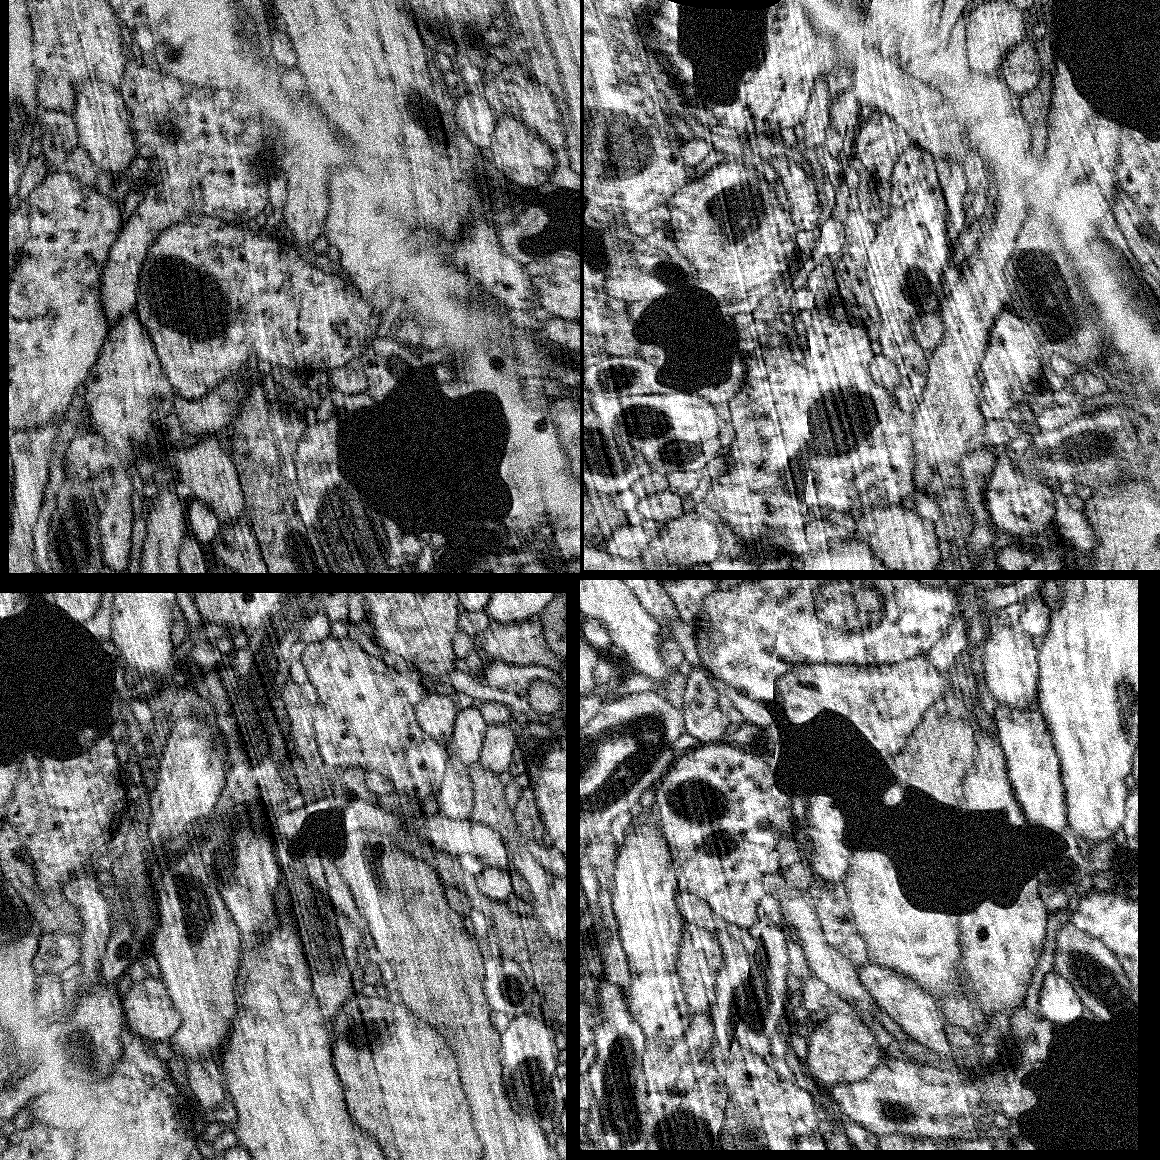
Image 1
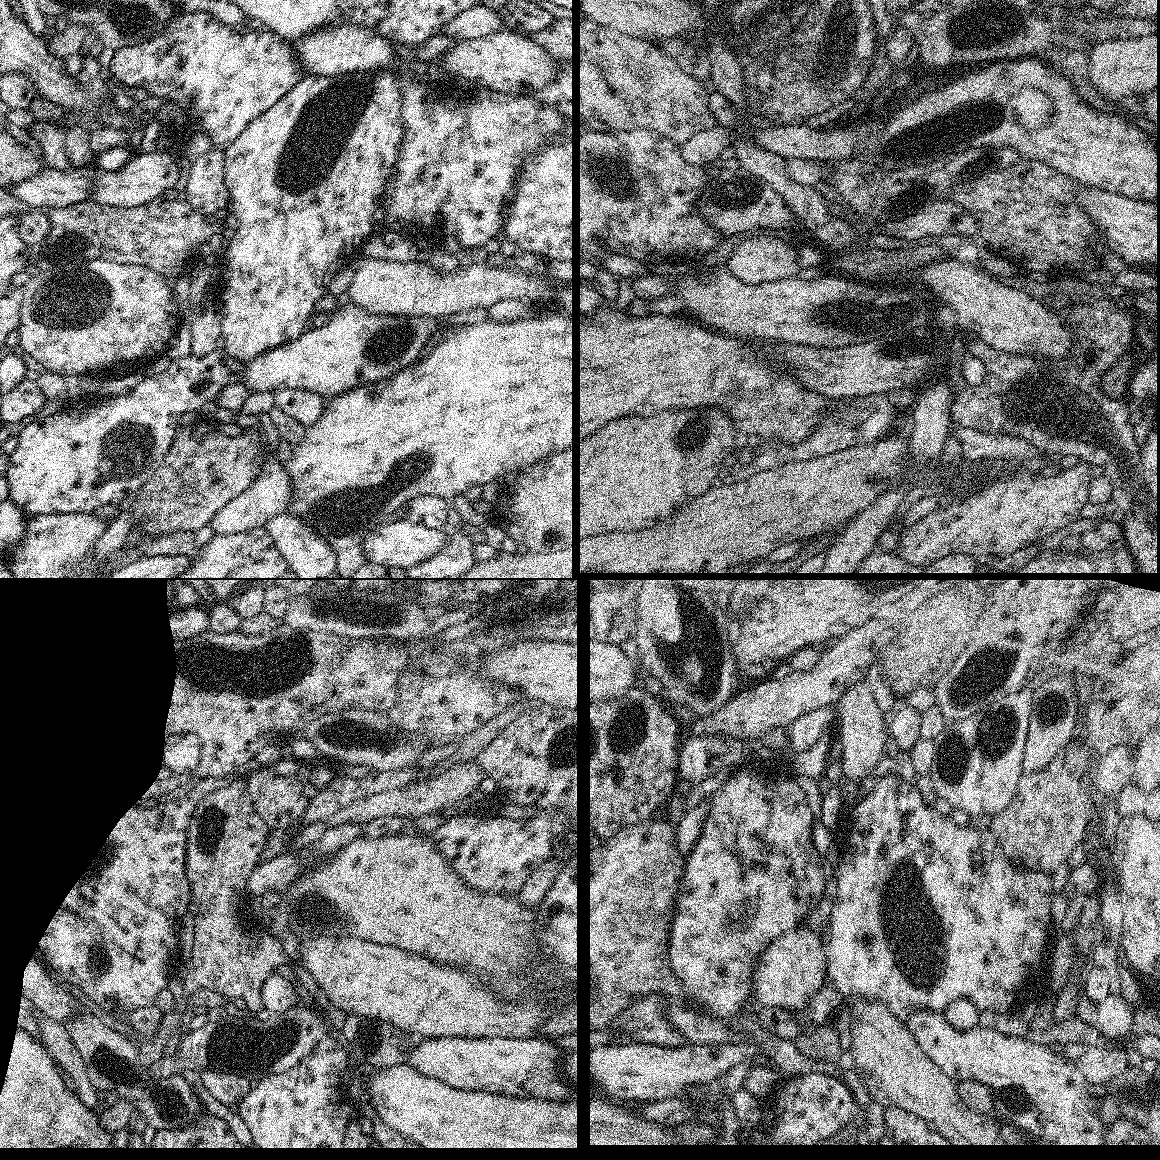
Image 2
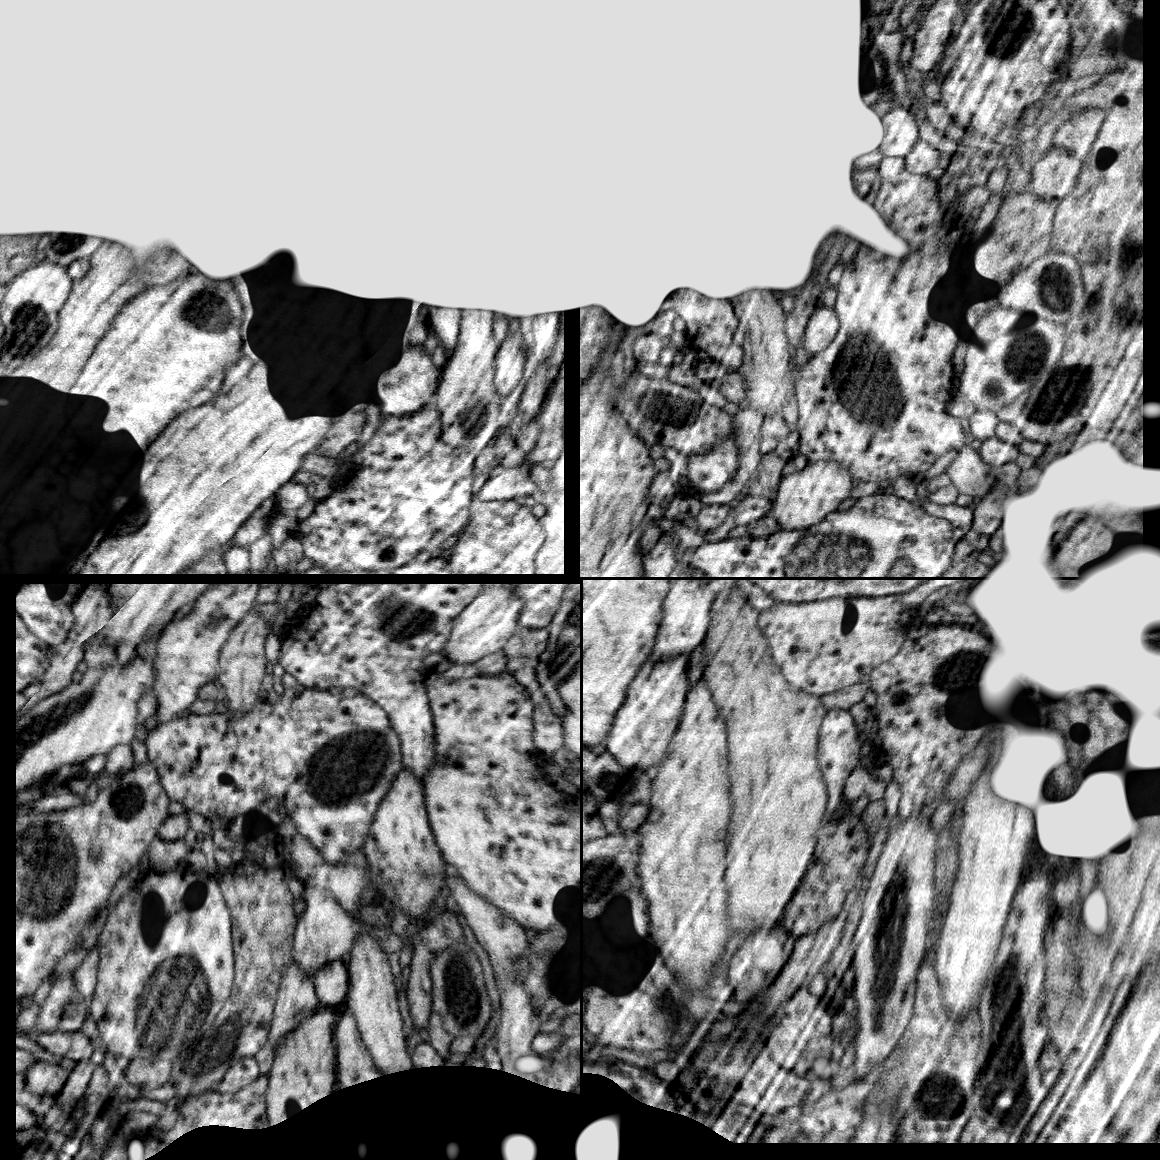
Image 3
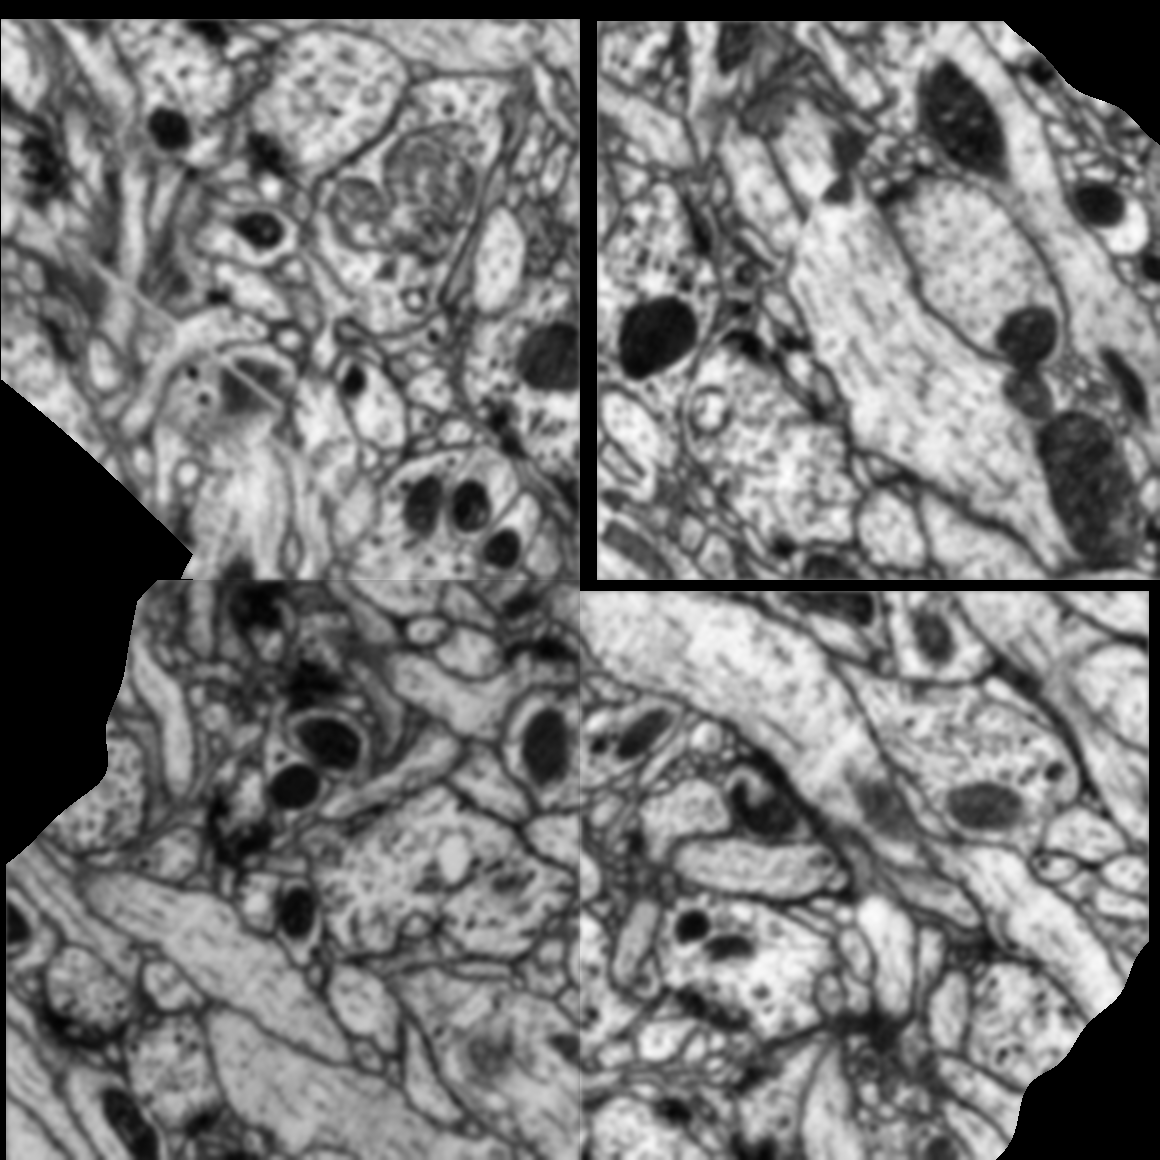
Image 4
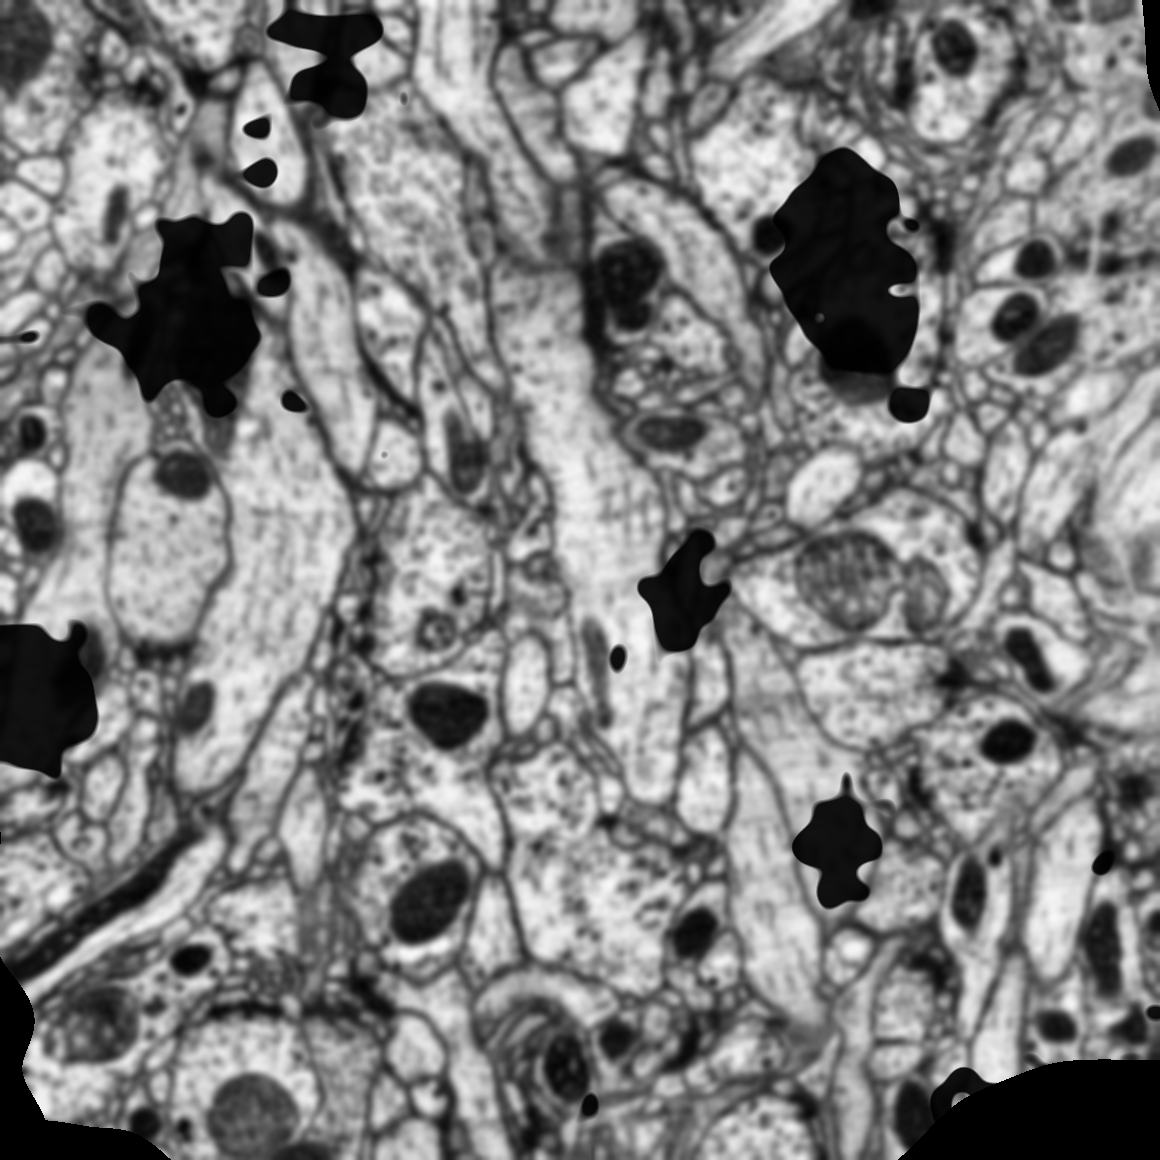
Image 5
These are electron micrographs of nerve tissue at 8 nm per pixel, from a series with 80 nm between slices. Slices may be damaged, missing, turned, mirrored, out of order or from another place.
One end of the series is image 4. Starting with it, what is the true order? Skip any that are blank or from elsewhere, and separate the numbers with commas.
4, 5, 3, 1, 2

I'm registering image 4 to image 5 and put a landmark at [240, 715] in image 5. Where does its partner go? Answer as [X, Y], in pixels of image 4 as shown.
[803, 169]

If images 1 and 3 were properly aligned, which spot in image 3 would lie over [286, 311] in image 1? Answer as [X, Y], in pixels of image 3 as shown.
[248, 757]

